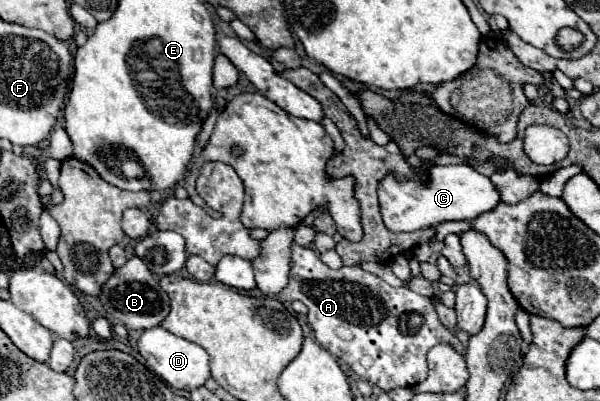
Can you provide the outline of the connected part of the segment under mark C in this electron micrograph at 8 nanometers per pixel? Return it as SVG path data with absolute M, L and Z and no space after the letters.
M432 166L428 178L416 176L406 182L396 182L394 176L386 176L378 188L380 212L384 224L392 232L414 232L426 226L436 226L446 220L474 220L484 212L490 212L500 202L500 190L492 180L472 166Z

